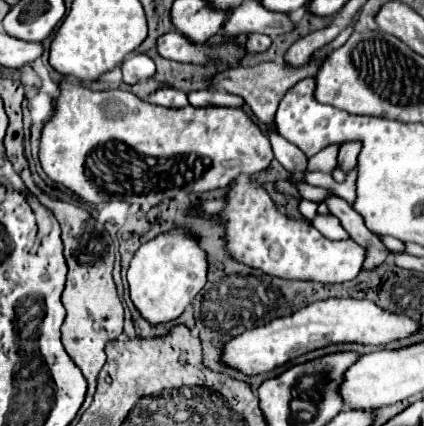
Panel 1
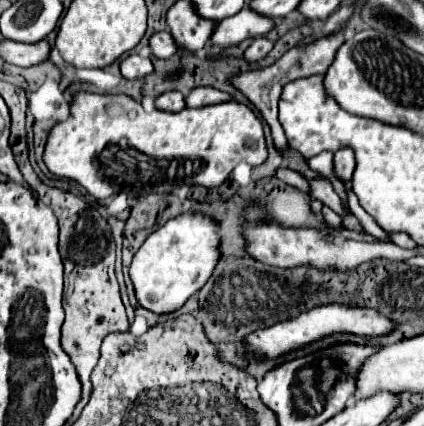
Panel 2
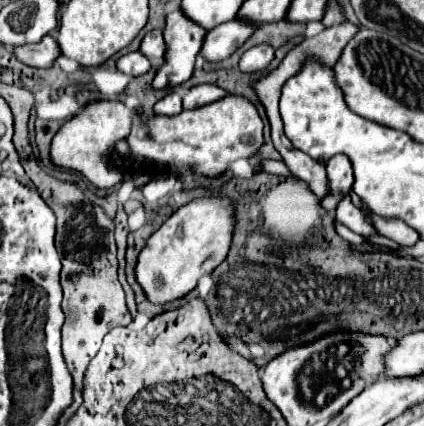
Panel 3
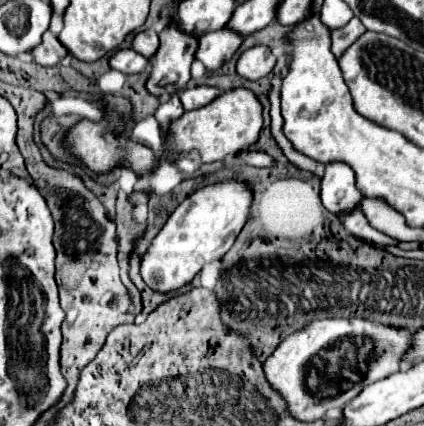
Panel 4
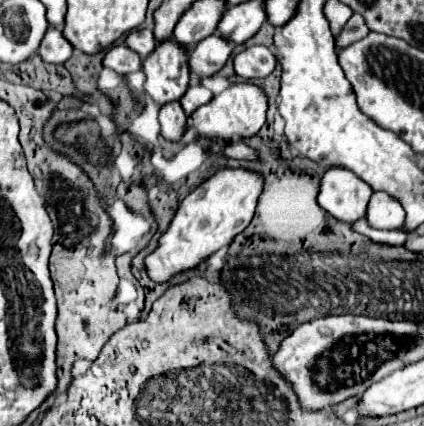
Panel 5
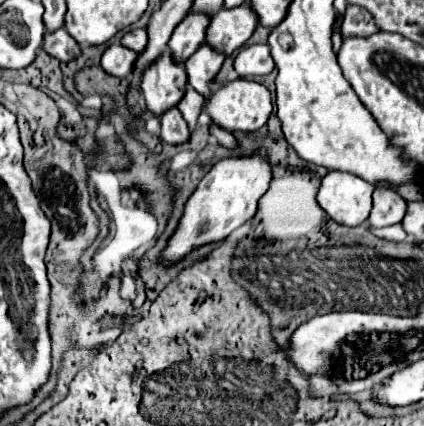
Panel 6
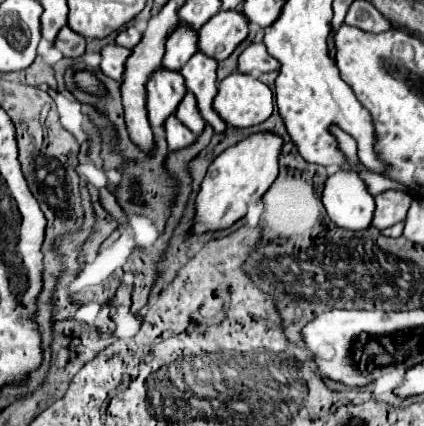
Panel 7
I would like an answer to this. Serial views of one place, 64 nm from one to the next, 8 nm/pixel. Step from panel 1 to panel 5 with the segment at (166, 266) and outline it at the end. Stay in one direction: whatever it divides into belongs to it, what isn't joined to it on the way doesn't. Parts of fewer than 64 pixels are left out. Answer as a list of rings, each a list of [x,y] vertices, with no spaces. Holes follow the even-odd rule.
[[[220,170],[196,190],[192,190],[178,206],[168,230],[160,236],[158,248],[152,250],[144,264],[152,282],[170,282],[186,270],[198,268],[208,256],[230,244],[252,220],[258,196],[262,192],[262,176],[250,170]]]

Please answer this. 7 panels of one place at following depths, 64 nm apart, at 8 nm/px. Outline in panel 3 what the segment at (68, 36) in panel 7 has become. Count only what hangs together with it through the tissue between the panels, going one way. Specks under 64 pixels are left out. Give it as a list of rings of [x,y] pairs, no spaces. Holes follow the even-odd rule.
[[[44,36],[38,44],[28,44],[28,46],[24,44],[24,46],[12,48],[12,54],[16,56],[16,60],[32,68],[48,68],[56,60],[60,50],[52,36]]]

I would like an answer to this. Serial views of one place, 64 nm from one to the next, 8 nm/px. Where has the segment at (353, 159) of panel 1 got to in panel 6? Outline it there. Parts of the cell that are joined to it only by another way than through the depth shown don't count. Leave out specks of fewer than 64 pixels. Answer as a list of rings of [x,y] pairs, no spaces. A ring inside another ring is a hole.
[[[330,170],[318,190],[318,204],[332,220],[344,226],[360,226],[372,210],[374,186],[350,172]]]

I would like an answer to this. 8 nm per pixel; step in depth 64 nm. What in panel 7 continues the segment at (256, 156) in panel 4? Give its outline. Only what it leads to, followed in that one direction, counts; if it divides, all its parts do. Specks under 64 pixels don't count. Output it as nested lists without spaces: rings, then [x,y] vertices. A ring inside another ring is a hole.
[[[196,52],[180,70],[180,74],[186,80],[186,88],[196,96],[198,108],[204,116],[204,120],[214,128],[214,132],[224,132],[226,124],[224,120],[212,110],[212,100],[218,92],[216,88],[216,66],[218,62],[204,56],[202,52]]]

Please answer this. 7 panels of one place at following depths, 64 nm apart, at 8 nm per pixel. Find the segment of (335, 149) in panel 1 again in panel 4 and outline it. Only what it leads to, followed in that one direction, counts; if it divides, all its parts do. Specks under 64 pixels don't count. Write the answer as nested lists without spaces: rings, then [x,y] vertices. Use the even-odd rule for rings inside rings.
[[[352,210],[352,212],[342,212],[336,214],[340,218],[340,222],[344,224],[344,228],[354,234],[354,236],[362,236],[366,240],[372,240],[376,244],[398,244],[394,238],[388,238],[386,234],[378,232],[376,228],[372,228],[366,220],[366,216],[362,214],[362,210]]]

